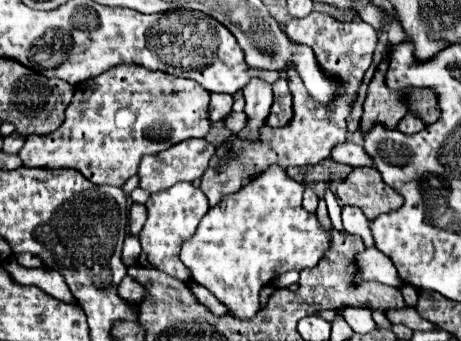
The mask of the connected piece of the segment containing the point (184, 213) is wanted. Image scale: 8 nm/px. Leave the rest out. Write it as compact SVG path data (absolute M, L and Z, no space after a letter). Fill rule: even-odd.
M180 182L168 190L160 190L160 192L150 194L146 208L148 208L148 220L140 232L142 254L138 258L138 264L146 266L146 268L156 268L168 276L174 276L182 282L188 282L190 272L180 262L178 254L180 254L180 244L184 240L188 240L188 236L192 236L192 232L196 232L198 222L204 218L204 214L210 208L204 192L190 182Z

